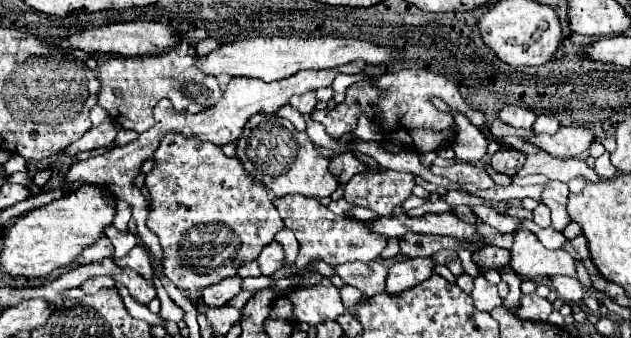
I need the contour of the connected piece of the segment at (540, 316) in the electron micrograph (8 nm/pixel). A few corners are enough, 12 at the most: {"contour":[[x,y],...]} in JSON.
{"contour":[[537,293],[521,295],[515,315],[547,321],[553,305]]}

